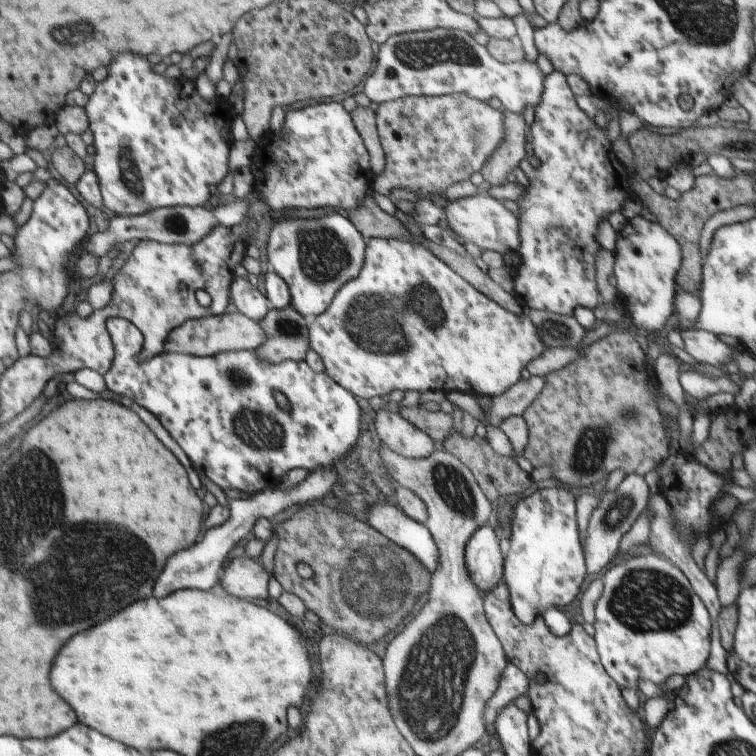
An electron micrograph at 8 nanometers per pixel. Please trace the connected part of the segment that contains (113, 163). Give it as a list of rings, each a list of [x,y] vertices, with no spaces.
[[[142,54],[116,56],[110,64],[109,76],[97,83],[86,105],[96,148],[94,170],[100,178],[106,210],[112,215],[138,216],[164,207],[210,206],[208,186],[222,182],[226,176],[230,148],[224,140],[232,144],[230,120],[235,115],[230,100],[220,96],[202,100],[187,75],[170,81],[165,74],[156,73],[153,66],[148,56]]]

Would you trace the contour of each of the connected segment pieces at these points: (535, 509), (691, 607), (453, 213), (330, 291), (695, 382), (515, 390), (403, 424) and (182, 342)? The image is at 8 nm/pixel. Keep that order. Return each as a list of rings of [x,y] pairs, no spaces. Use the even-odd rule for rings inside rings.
[[[533,488],[529,493],[516,498],[514,503],[514,516],[510,526],[508,544],[504,549],[503,583],[510,594],[512,612],[516,618],[525,625],[535,622],[539,616],[543,616],[546,608],[558,608],[570,605],[587,576],[587,565],[585,556],[582,556],[580,546],[580,532],[576,522],[576,498],[566,488]]]
[[[644,550],[640,554],[628,557],[626,562],[622,562],[622,564],[614,564],[612,568],[609,567],[603,576],[604,588],[600,595],[600,600],[598,600],[595,606],[594,636],[596,638],[596,644],[599,645],[599,653],[602,657],[604,668],[611,675],[612,680],[615,680],[616,684],[620,684],[620,688],[638,689],[638,682],[640,680],[650,680],[650,682],[661,685],[666,682],[666,678],[670,678],[674,674],[680,674],[680,676],[686,677],[705,668],[706,662],[708,662],[708,656],[710,656],[708,652],[710,652],[710,630],[712,630],[712,622],[710,622],[708,610],[704,608],[704,604],[698,598],[698,594],[692,590],[688,578],[670,560],[666,560],[664,555],[658,552]]]
[[[488,192],[474,196],[449,201],[445,206],[445,219],[448,228],[454,232],[460,243],[472,242],[481,251],[494,250],[504,255],[516,253],[520,246],[520,234],[518,234],[518,218],[496,198],[492,198]]]
[[[343,212],[324,214],[320,218],[299,219],[284,218],[271,228],[267,243],[270,269],[286,281],[291,291],[291,306],[303,317],[322,315],[331,306],[334,295],[346,282],[356,278],[364,266],[364,238],[356,224],[344,218]]]
[[[683,367],[679,374],[679,381],[685,394],[690,400],[703,400],[718,392],[738,394],[741,384],[732,381],[728,375],[720,380],[713,376],[702,375],[687,367]]]
[[[534,376],[520,379],[518,383],[508,388],[504,394],[493,396],[490,408],[484,410],[478,402],[477,395],[462,394],[452,391],[445,398],[458,408],[472,414],[478,423],[483,425],[501,426],[503,421],[510,418],[521,418],[523,412],[534,402],[534,399],[544,390],[546,376]]]
[[[380,409],[376,411],[374,424],[382,444],[404,458],[426,458],[434,452],[432,437],[399,412]]]
[[[234,312],[198,318],[198,320],[188,320],[186,324],[171,331],[167,342],[164,344],[164,352],[205,357],[214,356],[220,352],[236,352],[236,350],[256,351],[256,348],[262,346],[264,342],[266,342],[266,334],[264,334],[262,326],[245,314]]]

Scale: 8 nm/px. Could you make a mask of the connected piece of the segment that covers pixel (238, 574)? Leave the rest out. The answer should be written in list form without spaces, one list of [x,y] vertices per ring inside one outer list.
[[[245,554],[234,558],[219,580],[218,590],[226,590],[232,596],[266,602],[270,574],[260,558],[248,558]]]

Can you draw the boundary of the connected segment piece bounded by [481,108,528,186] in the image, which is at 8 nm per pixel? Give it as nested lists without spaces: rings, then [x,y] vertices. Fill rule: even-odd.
[[[503,108],[504,113],[504,139],[500,142],[499,147],[496,148],[496,151],[492,154],[491,158],[484,164],[482,168],[482,176],[488,184],[491,186],[500,186],[507,182],[508,174],[519,166],[524,159],[528,160],[527,153],[527,134],[526,134],[526,124],[522,114],[516,114]]]

